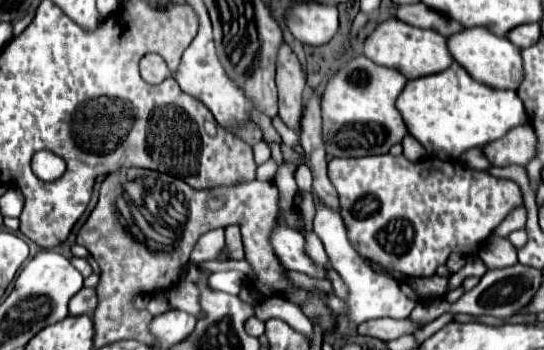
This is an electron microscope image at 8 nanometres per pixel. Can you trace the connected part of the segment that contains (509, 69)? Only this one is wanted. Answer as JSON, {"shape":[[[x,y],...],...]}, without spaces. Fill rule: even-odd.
{"shape":[[[475,26],[475,28],[467,28],[459,34],[449,36],[447,42],[449,42],[449,50],[453,58],[481,84],[501,88],[501,90],[517,90],[521,86],[525,78],[523,58],[521,58],[521,50],[509,38],[497,36],[483,26]]]}

